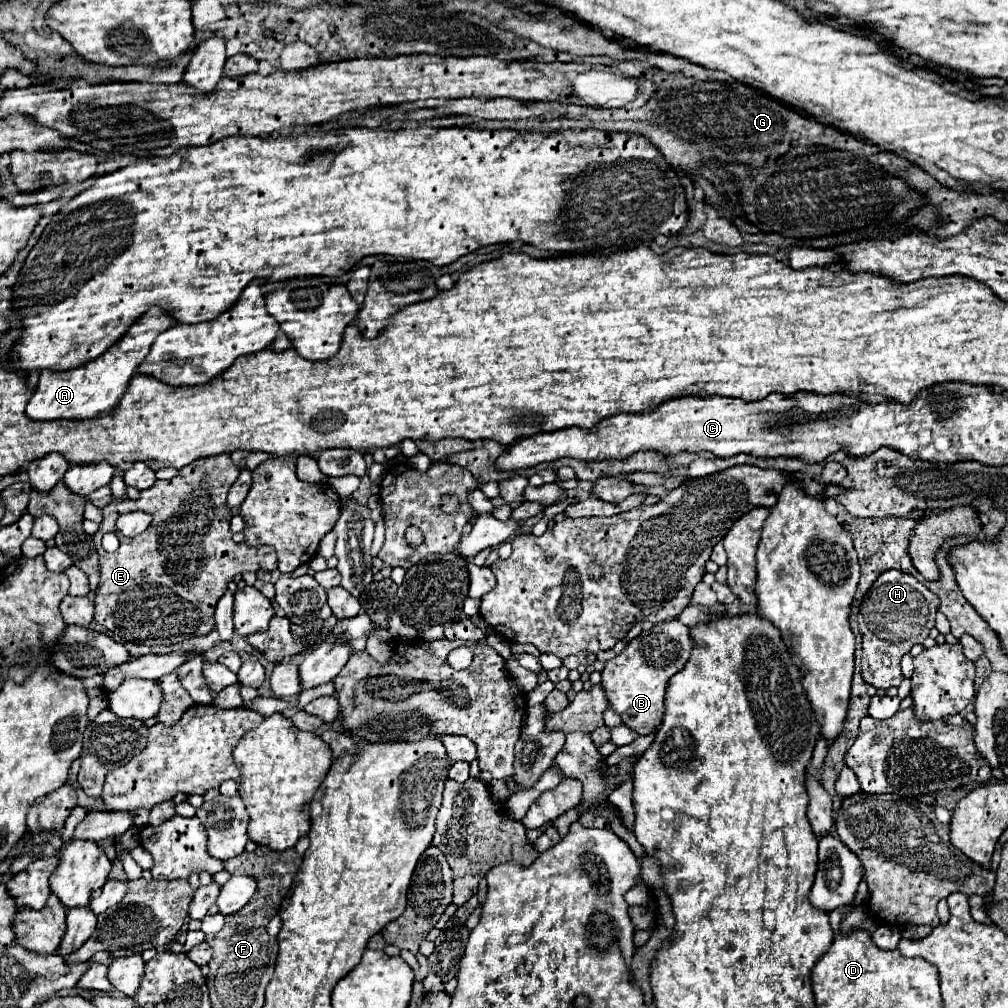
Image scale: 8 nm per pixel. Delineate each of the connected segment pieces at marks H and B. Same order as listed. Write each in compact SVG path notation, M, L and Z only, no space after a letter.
M900 570L884 572L866 592L858 612L862 634L862 678L874 688L890 688L902 682L900 658L910 652L914 644L922 644L934 626L938 610L936 594L932 594L912 574Z
M674 618L658 622L650 630L644 630L626 646L620 656L604 664L602 690L614 712L620 714L622 722L628 728L636 730L638 734L650 734L662 722L664 692L668 680L684 668L684 664L690 660L692 648L694 640L690 636L690 628Z

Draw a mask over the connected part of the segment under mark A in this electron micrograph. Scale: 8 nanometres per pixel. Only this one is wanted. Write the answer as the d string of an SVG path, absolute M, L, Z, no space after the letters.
M150 308L128 328L128 332L114 346L110 346L96 360L90 360L80 368L72 368L70 372L42 372L36 392L26 406L26 416L30 420L82 420L108 414L122 400L132 374L144 362L154 338L160 332L168 330L172 324L174 320L164 310Z

